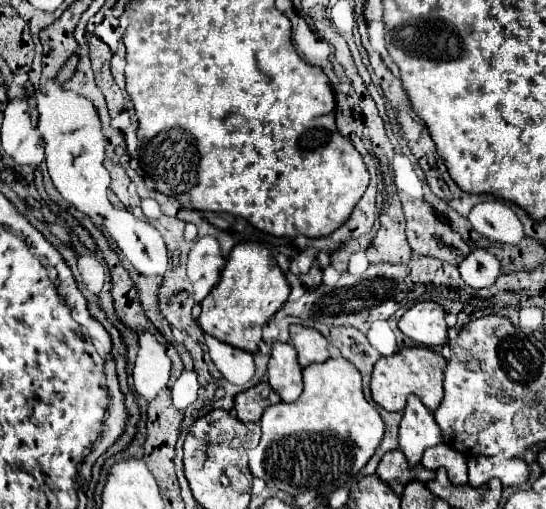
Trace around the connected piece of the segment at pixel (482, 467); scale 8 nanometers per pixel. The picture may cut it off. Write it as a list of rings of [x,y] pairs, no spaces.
[[[474,456],[468,458],[470,466],[470,484],[480,486],[490,478],[500,478],[506,486],[520,486],[528,480],[528,464],[522,458],[486,458]]]

